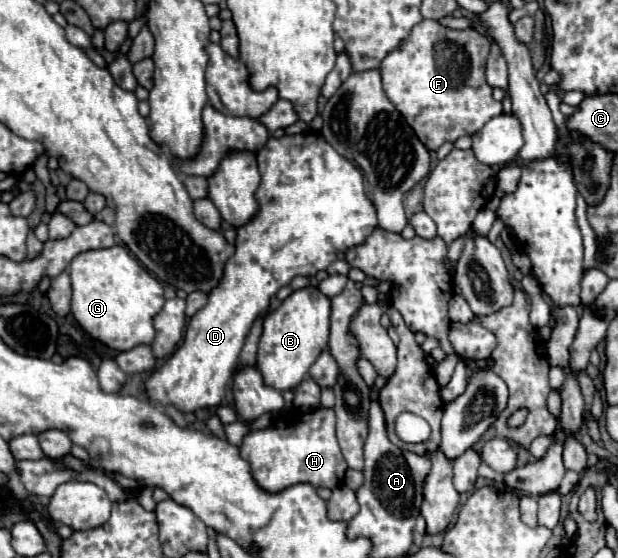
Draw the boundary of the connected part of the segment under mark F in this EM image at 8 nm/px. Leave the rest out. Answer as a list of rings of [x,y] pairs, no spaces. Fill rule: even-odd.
[[[423,19],[421,23],[417,23],[417,27],[413,27],[413,31],[401,43],[401,47],[393,49],[381,61],[379,71],[381,71],[383,89],[389,101],[413,127],[413,131],[427,145],[427,149],[437,151],[445,141],[455,143],[463,135],[473,135],[489,119],[503,113],[501,103],[491,97],[491,87],[485,81],[485,57],[489,55],[489,47],[491,47],[491,39],[473,27],[465,31],[455,31],[455,29],[443,27],[439,21]]]

